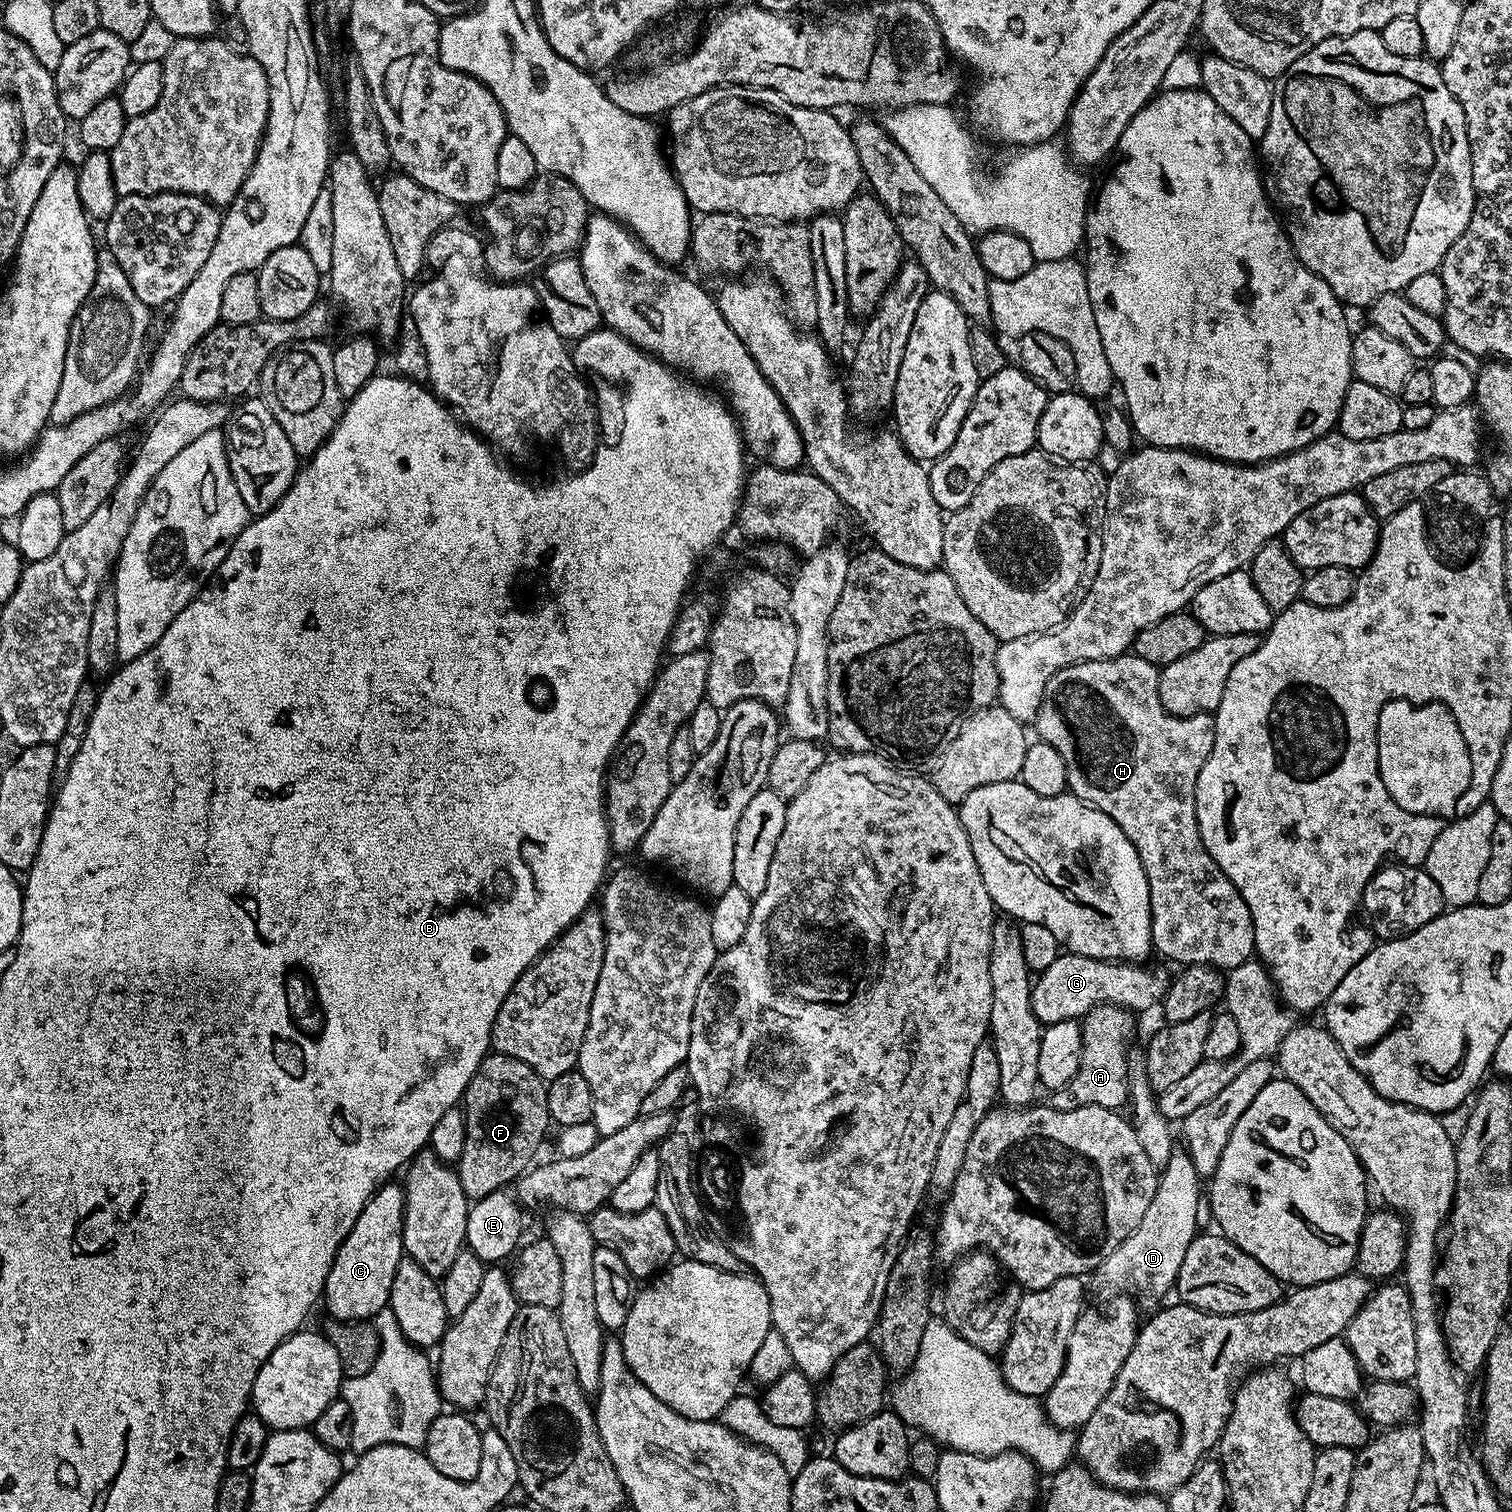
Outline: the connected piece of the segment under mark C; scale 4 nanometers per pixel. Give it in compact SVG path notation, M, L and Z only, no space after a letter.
M389 1182L380 1187L368 1199L362 1214L358 1214L358 1222L354 1222L350 1234L346 1234L346 1238L330 1266L330 1274L324 1283L322 1304L328 1307L327 1315L331 1319L371 1321L383 1308L389 1307L391 1283L394 1282L394 1274L399 1268L400 1259L405 1255L403 1225L404 1190L399 1183Z

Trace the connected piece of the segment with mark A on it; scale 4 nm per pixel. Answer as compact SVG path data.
M1097 1004L1089 1009L1079 1021L1082 1034L1082 1054L1078 1062L1078 1072L1066 1086L1055 1089L1051 1093L1051 1107L1058 1110L1078 1110L1082 1106L1102 1106L1113 1110L1121 1109L1121 1105L1127 1105L1130 1100L1130 1075L1128 1076L1128 1043L1136 1032L1137 1017L1128 1008L1121 1004Z

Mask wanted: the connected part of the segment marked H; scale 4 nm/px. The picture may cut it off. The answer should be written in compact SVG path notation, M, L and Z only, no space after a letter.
M1135 654L1115 656L1109 660L1087 660L1081 664L1071 664L1054 676L1048 683L1047 695L1040 713L1036 715L1034 728L1040 731L1039 739L1045 744L1054 746L1058 754L1062 754L1062 760L1066 762L1066 776L1068 778L1067 791L1080 800L1085 800L1090 806L1102 810L1130 838L1134 850L1138 850L1138 858L1146 870L1146 882L1150 886L1150 910L1152 911L1152 947L1158 953L1161 952L1168 960L1177 960L1177 965L1210 964L1213 968L1227 970L1237 968L1253 959L1256 947L1254 946L1254 922L1250 918L1250 910L1238 894L1234 882L1222 874L1218 862L1210 858L1206 846L1200 837L1200 823L1196 817L1196 783L1202 766L1208 760L1210 750L1214 746L1216 737L1216 722L1209 713L1194 714L1193 716L1171 716L1164 709L1160 701L1160 695L1156 687L1160 681L1160 668L1157 665L1138 658Z

